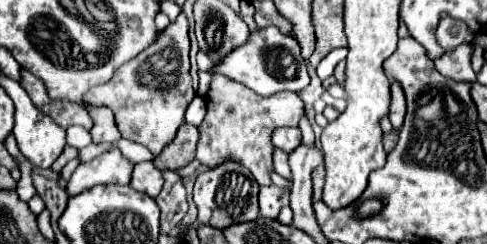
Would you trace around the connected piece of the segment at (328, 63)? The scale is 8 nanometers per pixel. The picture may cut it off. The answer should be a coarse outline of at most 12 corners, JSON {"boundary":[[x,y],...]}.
{"boundary":[[346,47],[332,49],[318,65],[318,77],[334,73]]}

